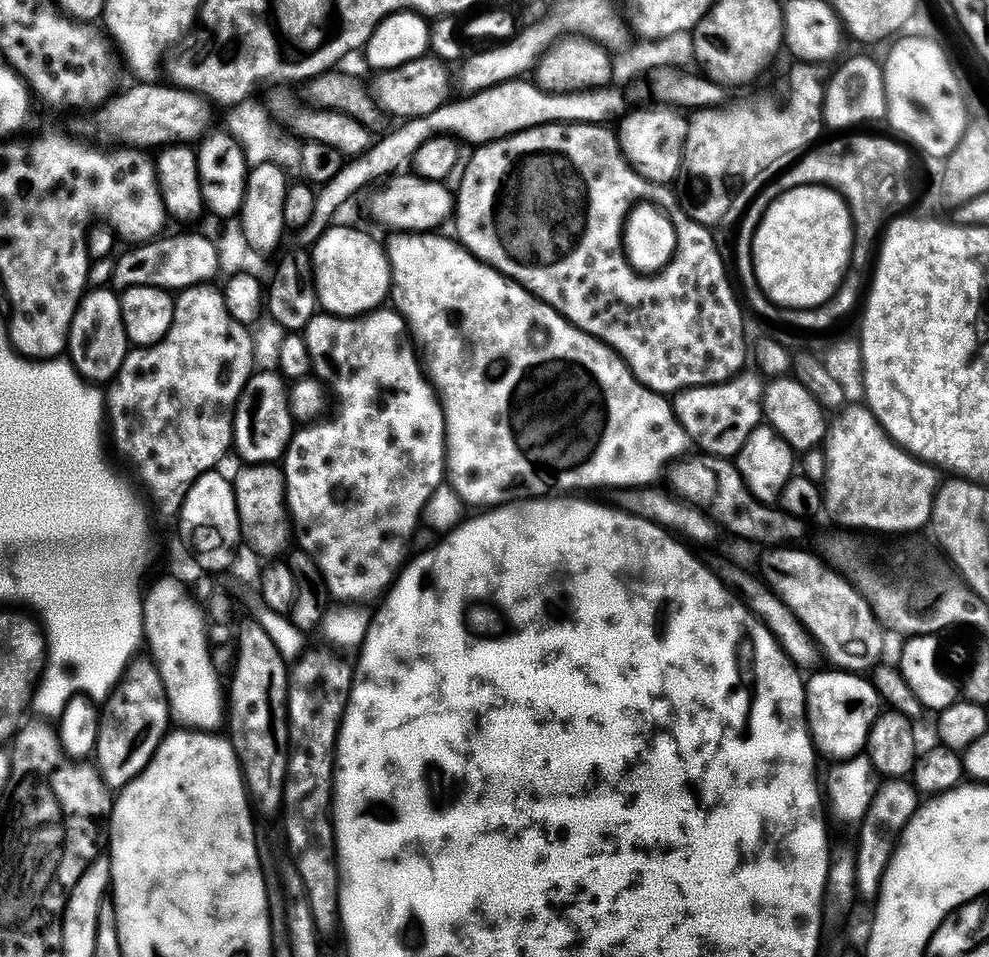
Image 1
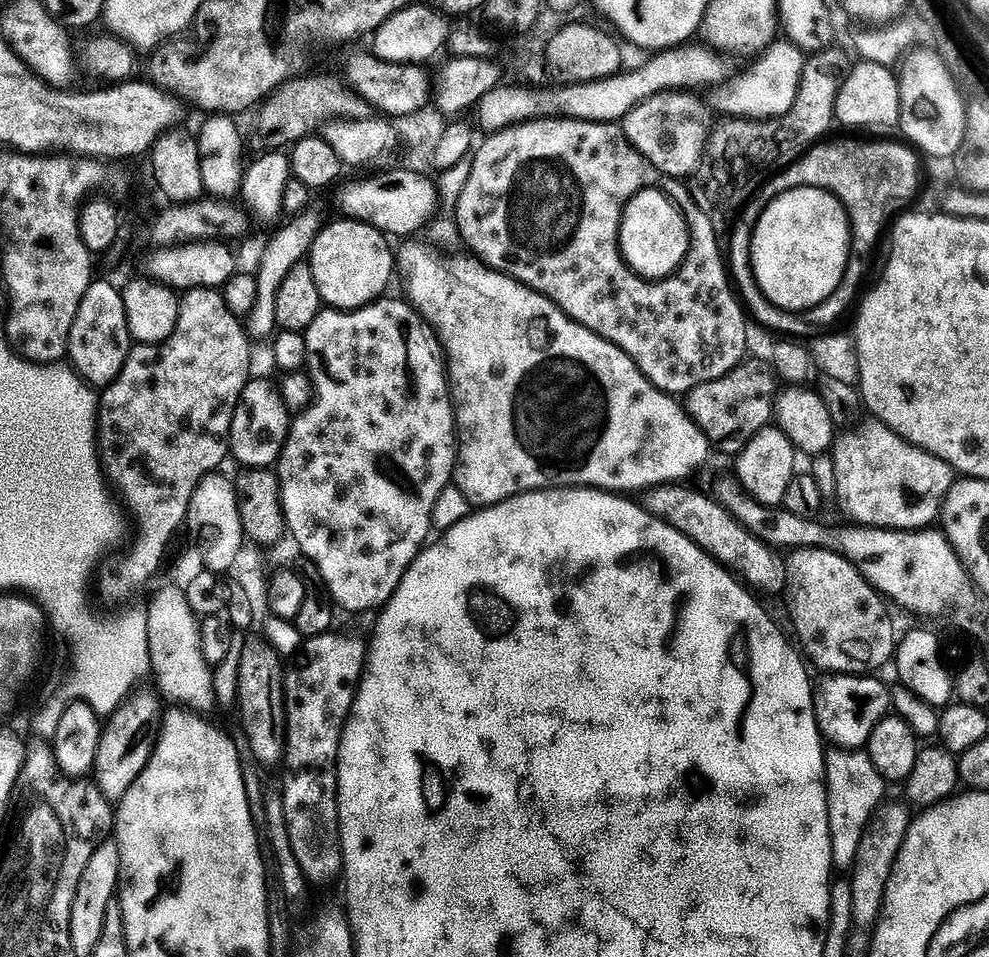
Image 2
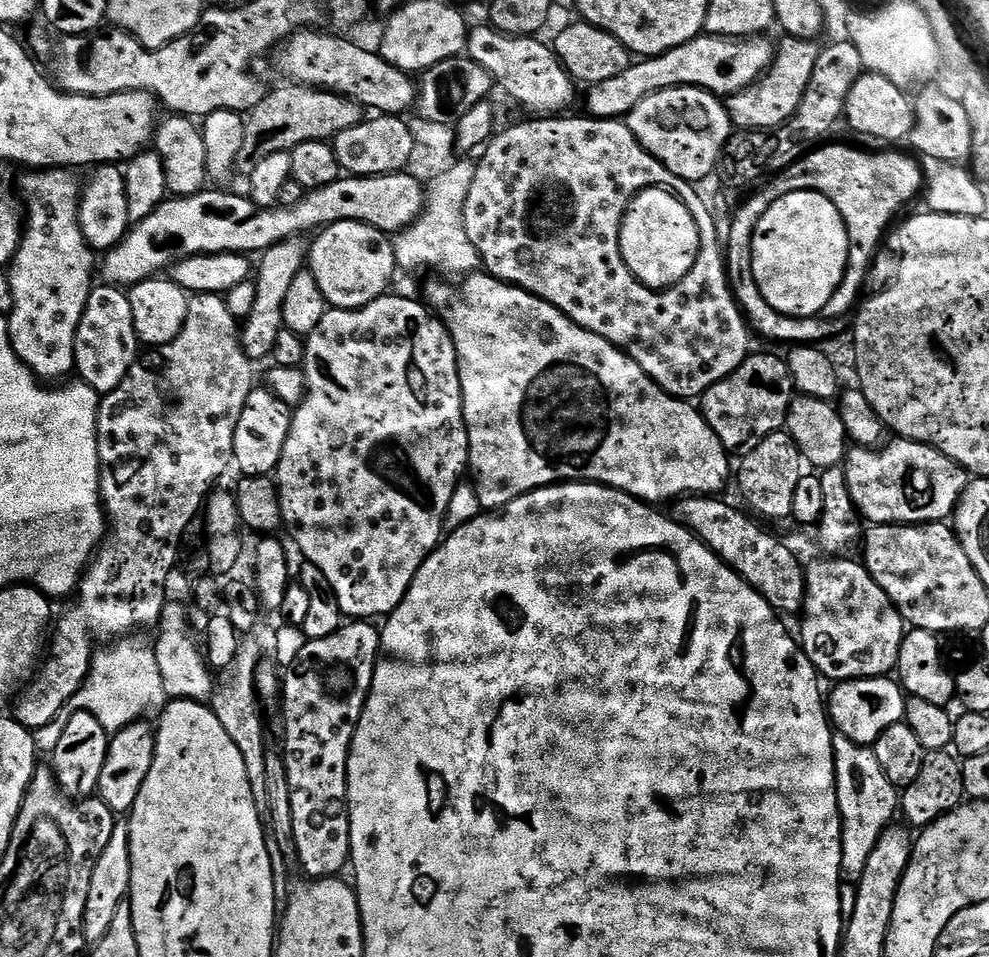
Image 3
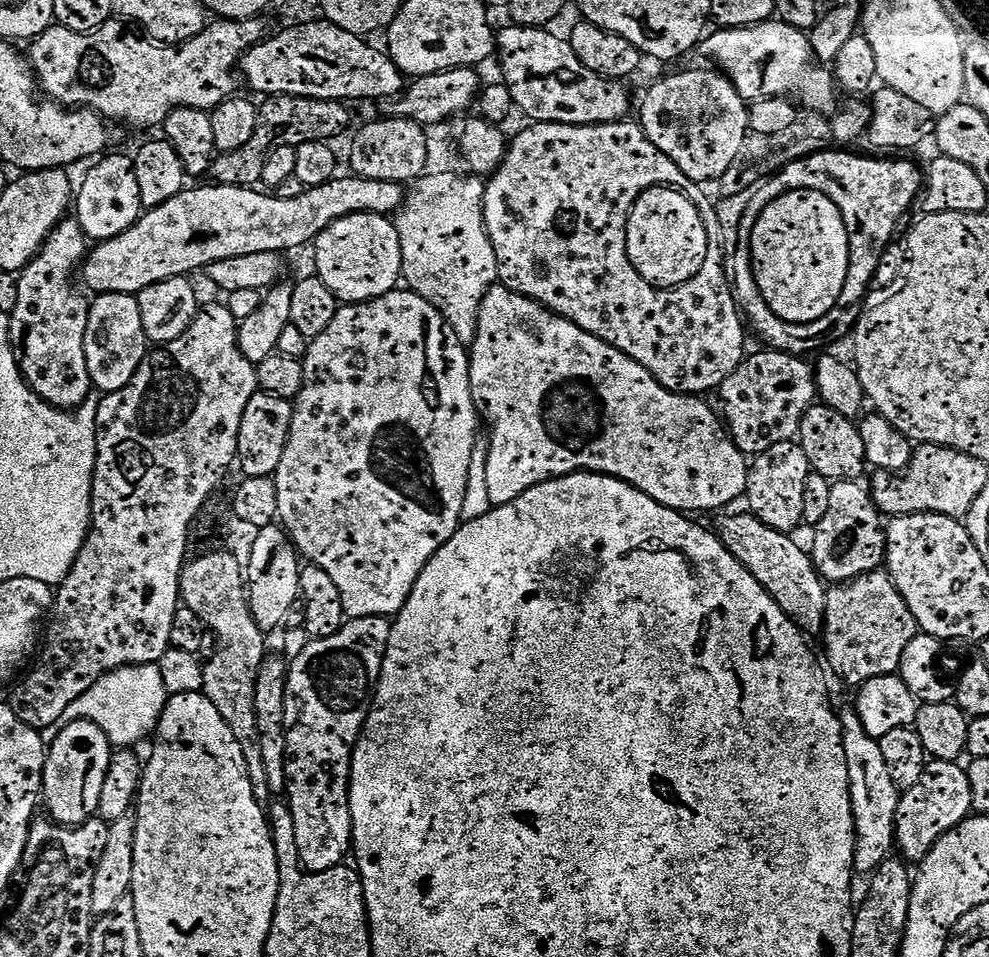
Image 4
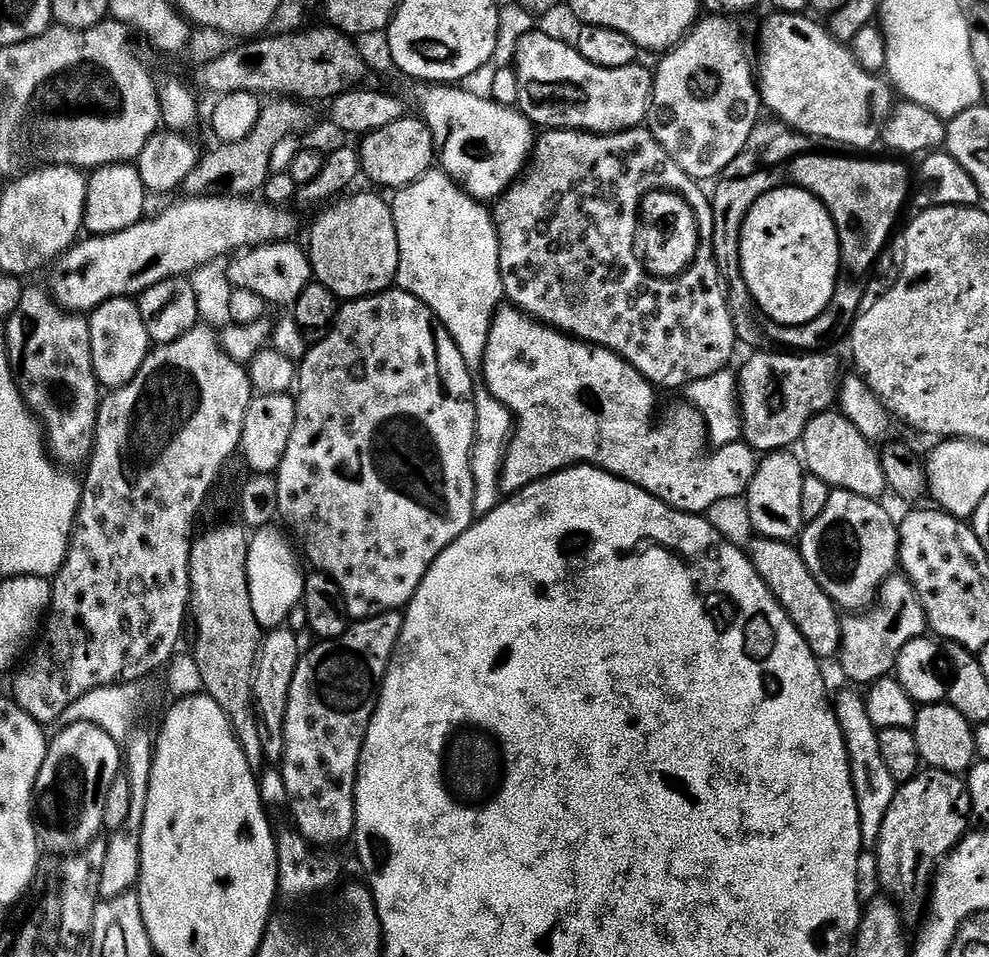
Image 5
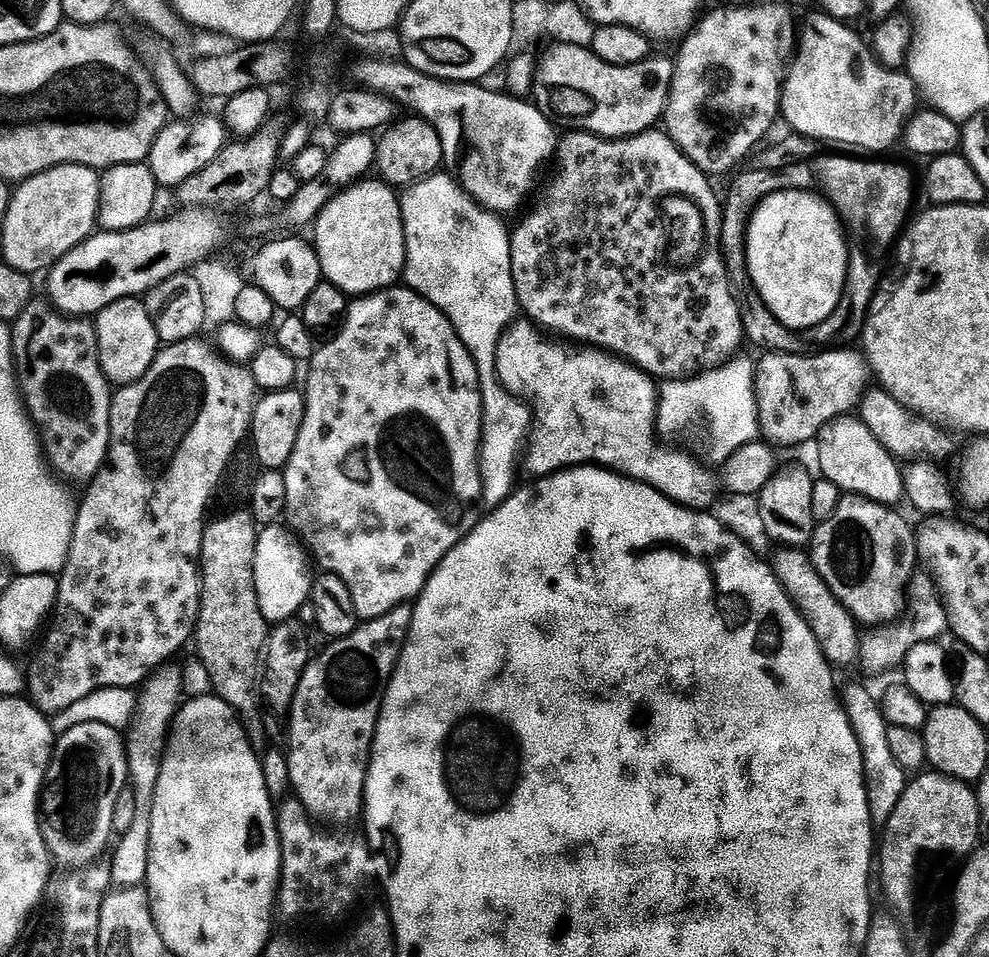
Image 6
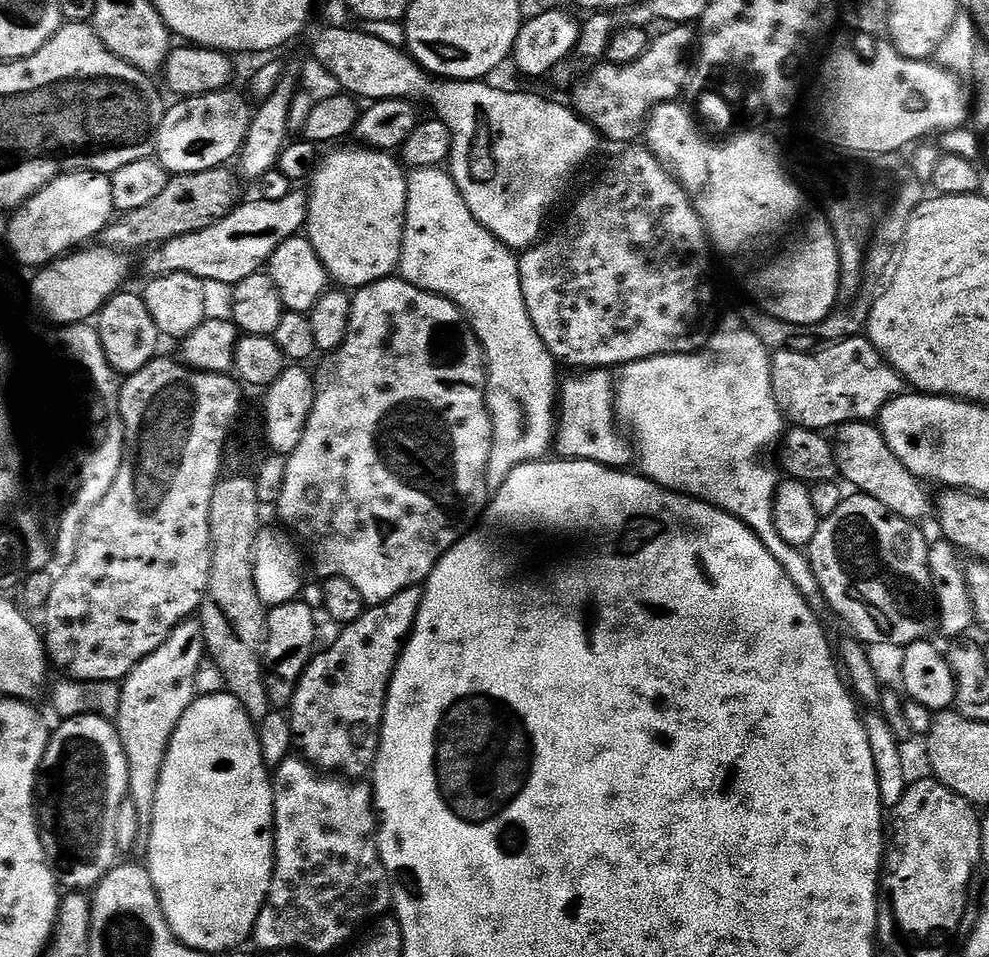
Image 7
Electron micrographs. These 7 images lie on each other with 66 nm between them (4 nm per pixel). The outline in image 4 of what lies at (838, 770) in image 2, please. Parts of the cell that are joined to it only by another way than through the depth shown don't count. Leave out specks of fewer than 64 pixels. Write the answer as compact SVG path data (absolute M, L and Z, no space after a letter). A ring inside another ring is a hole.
M848 708L839 713L840 725L843 728L843 744L847 754L847 778L848 789L850 790L852 817L855 822L855 846L853 865L856 865L866 871L866 874L874 872L877 866L889 859L891 851L895 845L895 826L897 808L900 805L901 793L896 788L896 785L889 775L888 767L882 755L882 750L879 746L879 741L872 740L862 726L861 718L857 715L855 709Z

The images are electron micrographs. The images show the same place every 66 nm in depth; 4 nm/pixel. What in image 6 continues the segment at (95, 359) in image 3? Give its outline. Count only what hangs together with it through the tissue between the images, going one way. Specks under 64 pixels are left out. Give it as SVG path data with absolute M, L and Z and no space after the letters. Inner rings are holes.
M124 297L104 307L94 318L96 349L104 376L124 387L136 381L149 369L159 351L159 336L143 301L137 297Z

